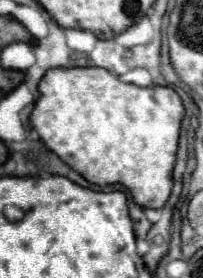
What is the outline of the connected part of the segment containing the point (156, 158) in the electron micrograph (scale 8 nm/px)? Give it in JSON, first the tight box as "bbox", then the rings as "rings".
{"bbox":[30,68,184,208],"rings":[[[50,68],[44,78],[38,84],[38,100],[34,104],[34,110],[30,114],[30,122],[32,128],[40,134],[42,142],[54,152],[58,154],[70,168],[74,168],[76,172],[80,172],[88,182],[106,186],[106,184],[122,184],[130,190],[134,202],[142,208],[162,208],[172,192],[172,168],[176,162],[176,148],[178,148],[178,134],[180,134],[180,122],[182,122],[182,114],[184,114],[184,106],[180,96],[170,88],[170,86],[136,86],[136,84],[126,84],[122,82],[116,74],[104,70],[104,68]]]}

